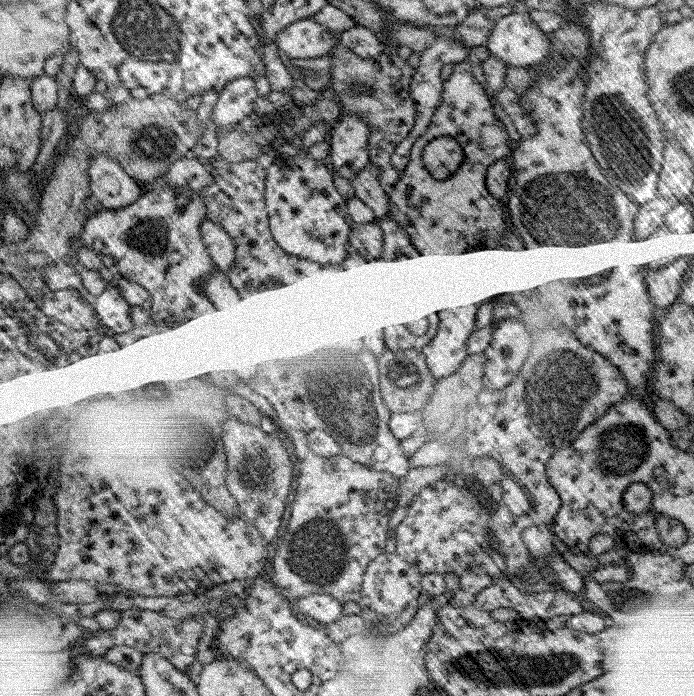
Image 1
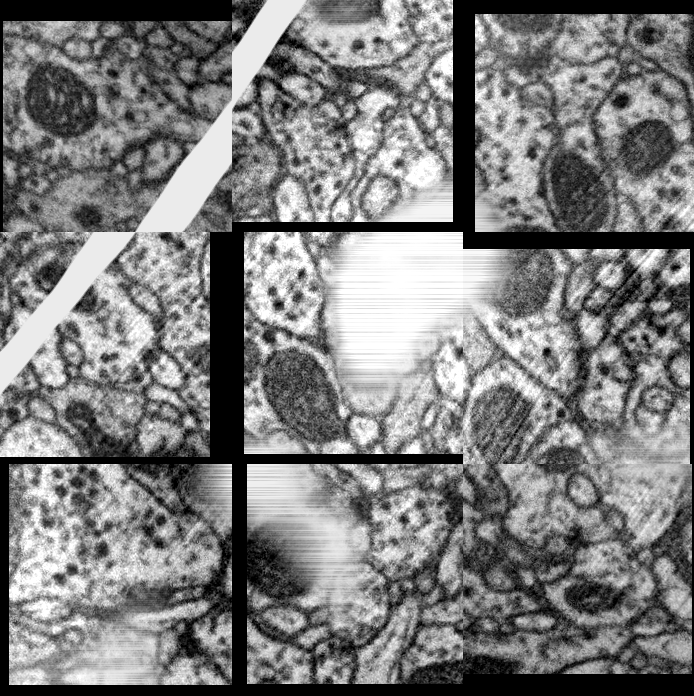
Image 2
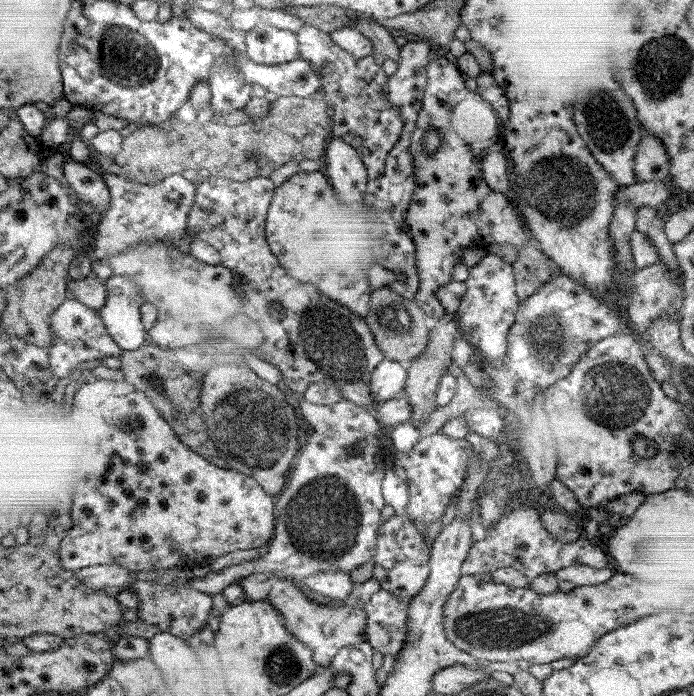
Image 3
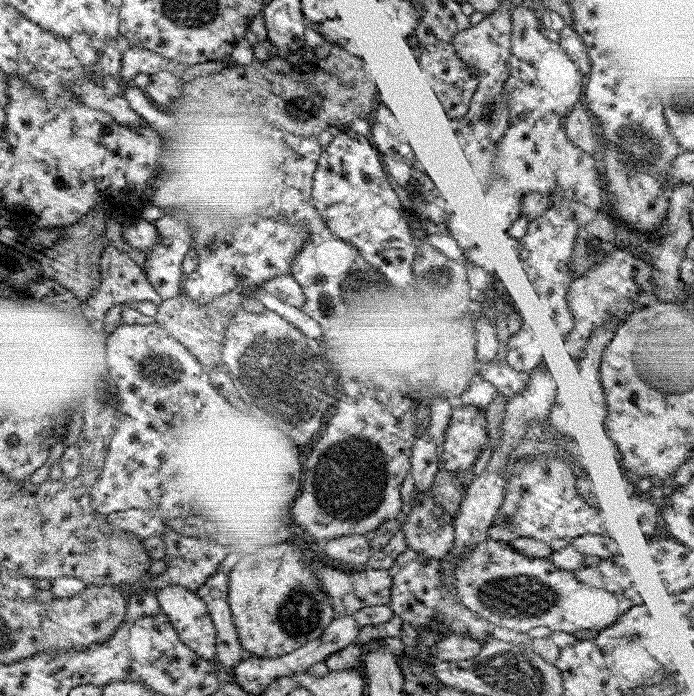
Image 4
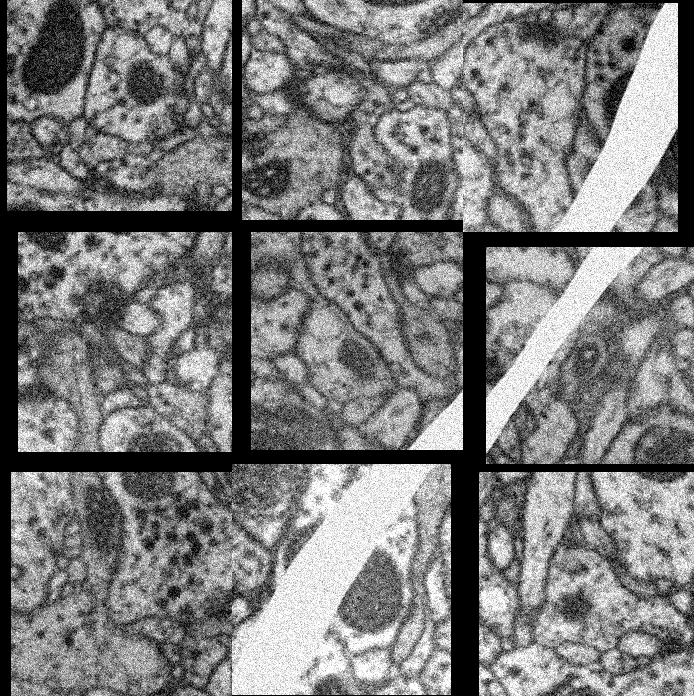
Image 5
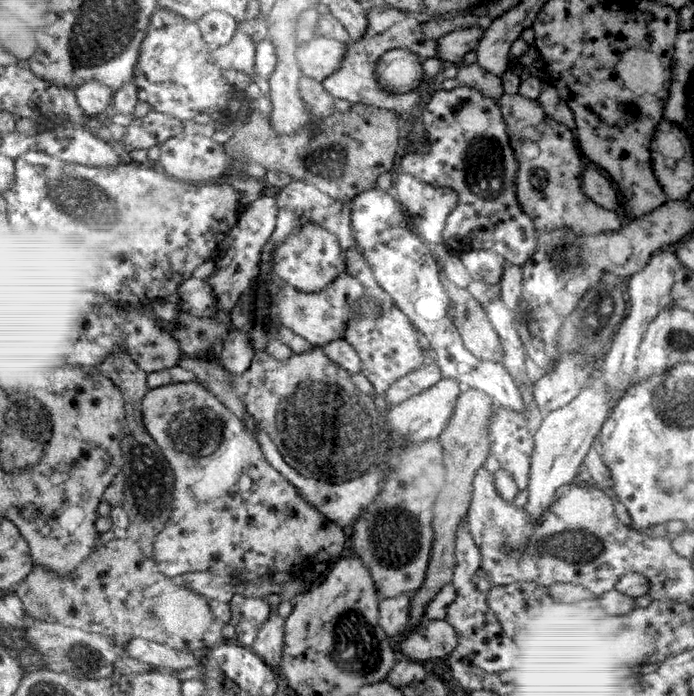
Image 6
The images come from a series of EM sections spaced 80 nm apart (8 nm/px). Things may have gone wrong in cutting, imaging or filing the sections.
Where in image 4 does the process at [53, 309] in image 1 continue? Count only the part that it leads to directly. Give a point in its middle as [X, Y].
[121, 282]

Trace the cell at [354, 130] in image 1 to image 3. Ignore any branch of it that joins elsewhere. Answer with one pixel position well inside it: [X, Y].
[345, 173]

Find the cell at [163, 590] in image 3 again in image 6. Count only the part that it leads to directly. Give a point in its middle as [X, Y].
[248, 615]

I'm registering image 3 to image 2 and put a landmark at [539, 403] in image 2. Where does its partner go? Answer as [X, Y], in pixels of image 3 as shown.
[591, 318]

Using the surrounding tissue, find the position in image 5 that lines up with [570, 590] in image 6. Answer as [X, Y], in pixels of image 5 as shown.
[574, 653]

